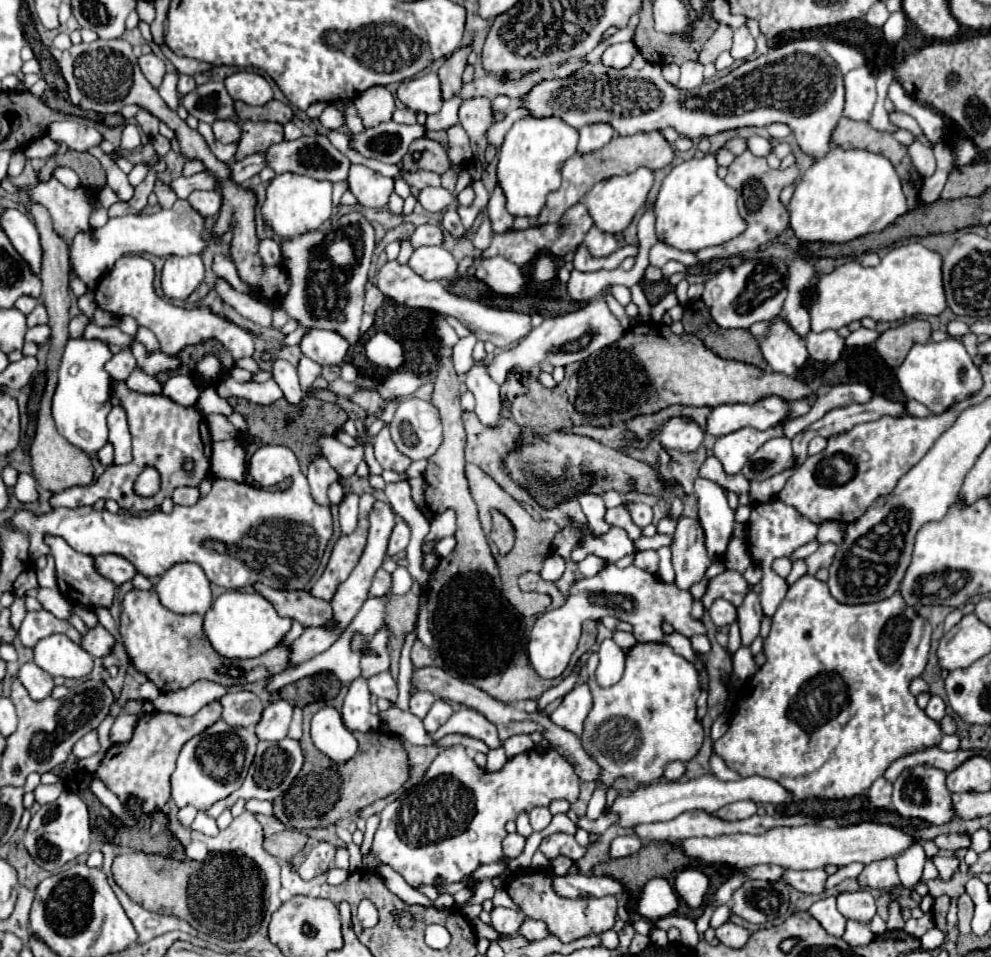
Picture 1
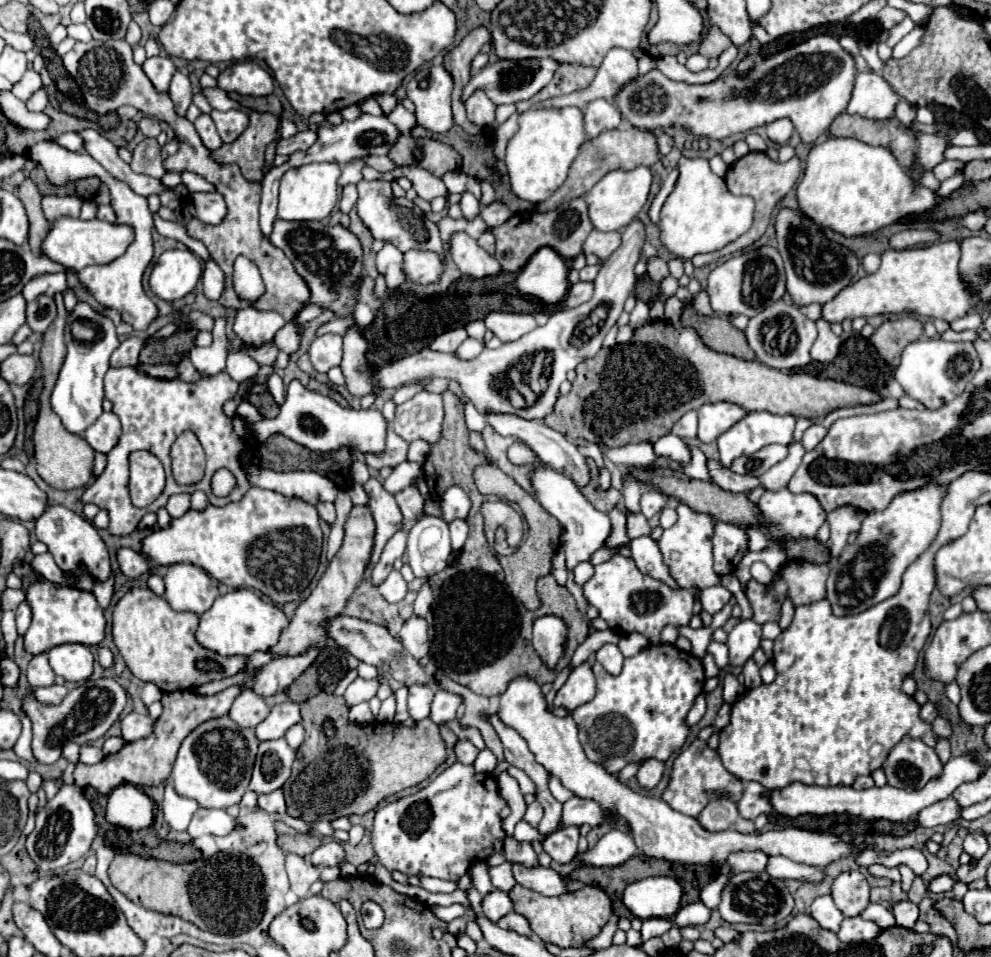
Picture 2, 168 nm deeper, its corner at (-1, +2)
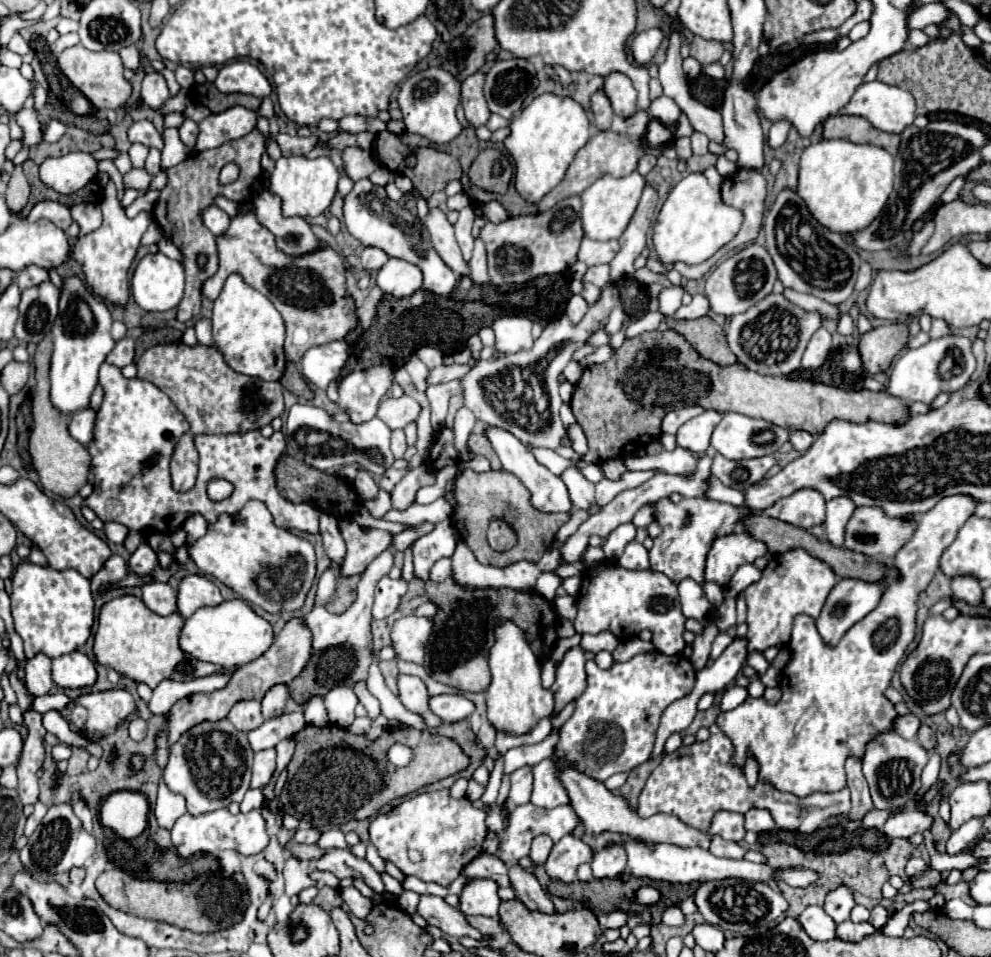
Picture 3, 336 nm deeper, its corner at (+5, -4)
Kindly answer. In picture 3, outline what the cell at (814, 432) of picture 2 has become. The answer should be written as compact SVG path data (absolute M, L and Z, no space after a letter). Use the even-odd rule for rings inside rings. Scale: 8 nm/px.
M790 432L790 444L792 444L792 450L798 450L798 452L804 452L812 446L814 442L814 436L808 434L808 432Z

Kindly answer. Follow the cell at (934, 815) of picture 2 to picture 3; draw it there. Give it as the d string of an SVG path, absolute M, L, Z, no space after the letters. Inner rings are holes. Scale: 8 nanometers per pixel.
M902 810L896 814L890 814L890 818L882 826L882 834L886 838L908 838L912 834L920 834L922 830L932 826L932 818L918 810Z

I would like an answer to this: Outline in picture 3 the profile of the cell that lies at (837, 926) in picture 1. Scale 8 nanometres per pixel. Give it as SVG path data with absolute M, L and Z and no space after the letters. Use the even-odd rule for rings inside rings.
M808 906L800 916L798 922L806 930L812 940L832 940L836 938L836 924L820 906Z

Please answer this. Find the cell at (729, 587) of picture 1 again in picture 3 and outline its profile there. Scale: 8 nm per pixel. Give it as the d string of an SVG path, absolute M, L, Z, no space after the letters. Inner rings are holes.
M788 550L784 554L770 558L766 568L762 570L762 578L742 592L748 604L748 618L746 618L748 654L754 650L764 652L770 646L776 648L786 646L790 642L790 630L794 618L798 614L806 614L816 620L834 586L836 586L834 570L830 570L826 562L806 554L806 550Z

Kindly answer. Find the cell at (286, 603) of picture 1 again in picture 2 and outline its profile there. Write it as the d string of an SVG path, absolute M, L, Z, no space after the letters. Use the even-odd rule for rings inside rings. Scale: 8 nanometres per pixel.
M334 616L332 620L328 620L326 624L328 628L328 638L332 638L338 646L346 648L352 656L356 656L360 662L378 666L384 674L392 676L394 680L412 686L412 684L428 684L428 686L438 686L438 680L428 674L418 660L400 644L400 640L396 640L394 636L390 636L390 632L380 626L380 624L372 624L368 620L360 620L360 618L352 618L352 616Z

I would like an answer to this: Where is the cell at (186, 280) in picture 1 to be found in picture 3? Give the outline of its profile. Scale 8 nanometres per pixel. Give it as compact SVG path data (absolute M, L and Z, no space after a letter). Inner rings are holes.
M162 252L146 254L132 274L132 298L144 312L166 312L178 306L184 292L184 270Z

